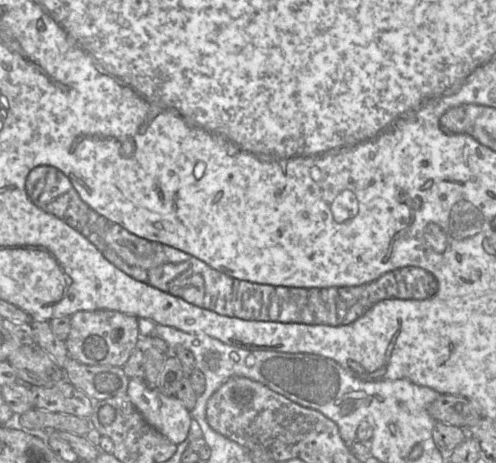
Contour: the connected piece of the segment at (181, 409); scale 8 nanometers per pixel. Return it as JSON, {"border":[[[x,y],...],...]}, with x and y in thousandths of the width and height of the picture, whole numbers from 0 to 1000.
{"border":[[[280,814],[262,819],[256,853],[288,903],[353,961],[377,946],[387,898],[353,855],[300,840]]]}

